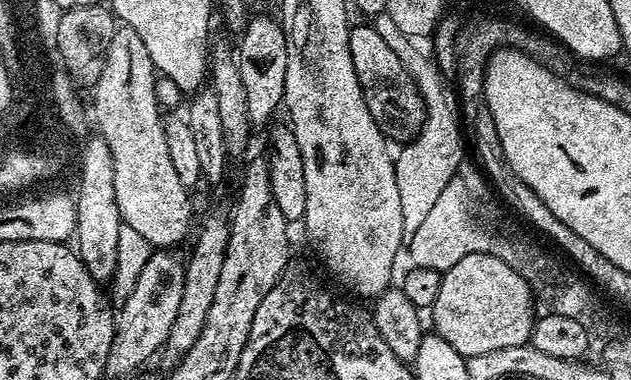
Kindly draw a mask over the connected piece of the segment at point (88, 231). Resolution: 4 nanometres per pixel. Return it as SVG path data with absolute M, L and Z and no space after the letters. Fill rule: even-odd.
M98 134L84 146L80 166L80 184L76 202L76 253L87 272L99 284L111 281L116 273L118 258L118 234L123 221L120 219L117 199L114 195L114 164L109 147Z

